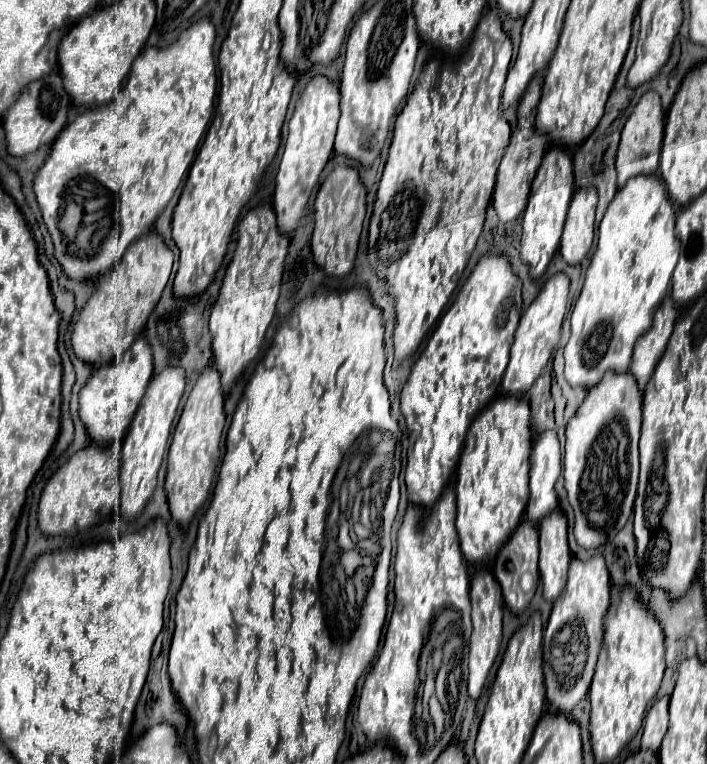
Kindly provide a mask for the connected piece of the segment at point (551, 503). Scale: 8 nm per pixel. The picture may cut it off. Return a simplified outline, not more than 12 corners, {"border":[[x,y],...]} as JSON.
{"border":[[556,431],[538,435],[532,447],[526,515],[538,523],[554,511],[560,477]]}

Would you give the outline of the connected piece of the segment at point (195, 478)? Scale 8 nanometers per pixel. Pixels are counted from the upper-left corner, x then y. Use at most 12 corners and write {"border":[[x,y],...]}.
{"border":[[220,373],[196,379],[168,449],[172,519],[208,499],[224,427]]}

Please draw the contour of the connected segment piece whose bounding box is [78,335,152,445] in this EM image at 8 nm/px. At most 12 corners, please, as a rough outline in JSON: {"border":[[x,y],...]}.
{"border":[[136,337],[92,373],[78,415],[92,441],[122,443],[150,377]]}

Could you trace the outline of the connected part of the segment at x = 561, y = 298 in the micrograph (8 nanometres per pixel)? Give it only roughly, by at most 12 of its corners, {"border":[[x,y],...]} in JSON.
{"border":[[552,275],[522,313],[502,377],[526,393],[560,341],[570,279]]}

